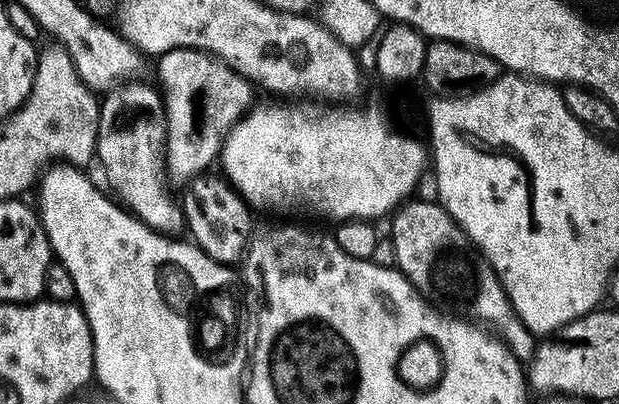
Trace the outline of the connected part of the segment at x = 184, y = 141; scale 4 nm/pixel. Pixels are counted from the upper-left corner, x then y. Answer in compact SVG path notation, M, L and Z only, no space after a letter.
M177 48L166 51L157 59L158 84L165 106L166 142L165 142L165 175L171 185L185 186L207 171L210 163L219 159L222 143L231 128L250 111L254 98L251 81L246 80L239 72L232 70L221 60L211 56L202 49Z

